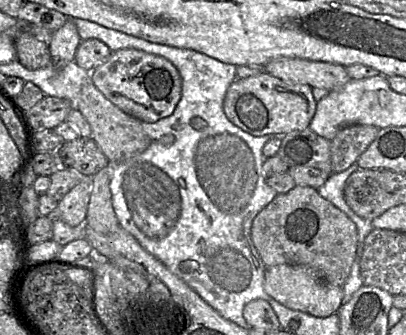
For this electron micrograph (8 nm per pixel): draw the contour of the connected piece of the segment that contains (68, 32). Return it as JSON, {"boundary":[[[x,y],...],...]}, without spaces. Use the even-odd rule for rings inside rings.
{"boundary":[[[68,18],[66,23],[51,35],[49,50],[56,67],[75,61],[77,48],[82,41],[72,19],[80,18]]]}

